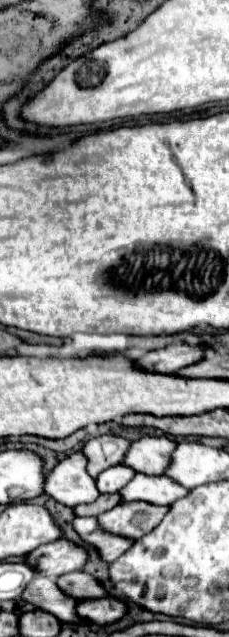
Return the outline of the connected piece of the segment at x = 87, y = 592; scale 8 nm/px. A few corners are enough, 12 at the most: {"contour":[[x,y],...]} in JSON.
{"contour":[[84,571],[62,575],[58,585],[78,599],[108,595],[94,575]]}

